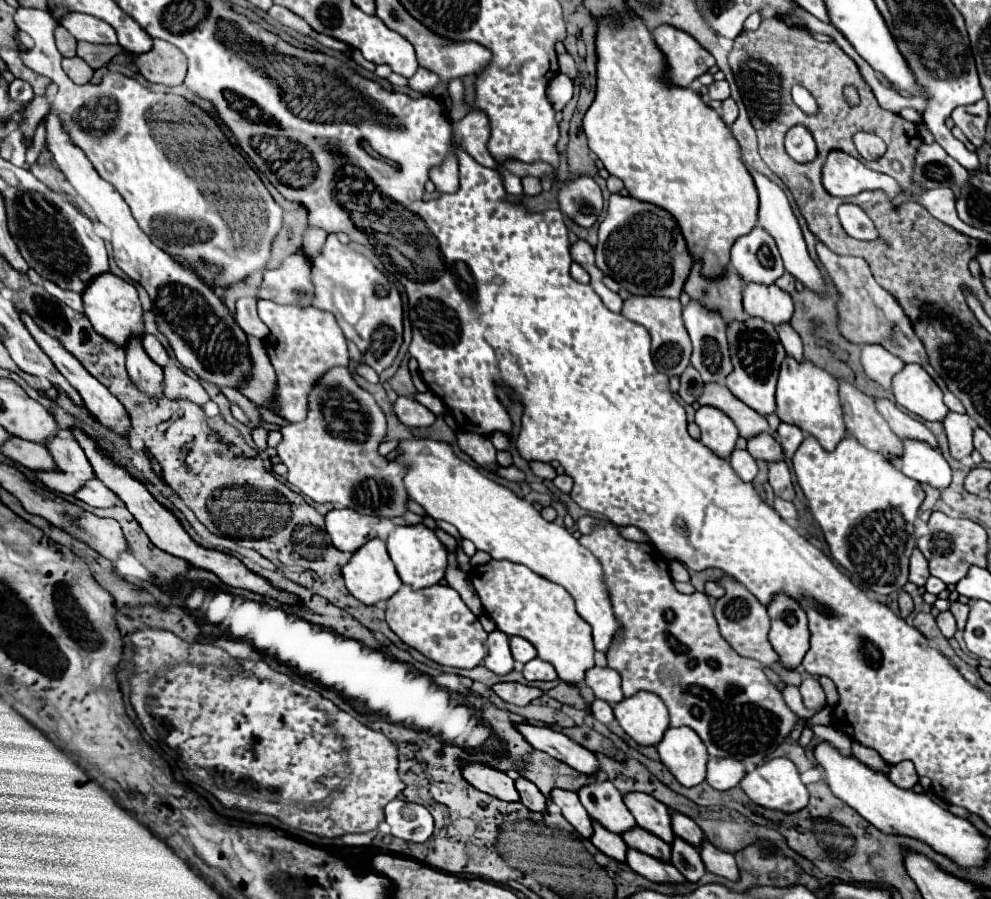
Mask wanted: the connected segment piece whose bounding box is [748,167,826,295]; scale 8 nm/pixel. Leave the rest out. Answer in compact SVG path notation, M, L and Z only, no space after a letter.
M748 167L748 169L750 169L750 173L752 173L752 177L754 177L754 183L756 183L756 189L758 189L758 195L760 195L758 225L760 225L762 229L766 229L766 231L774 237L774 241L776 241L776 245L778 245L778 251L780 251L780 255L782 255L782 261L784 261L786 271L792 273L798 281L802 281L804 287L808 287L808 289L812 289L814 293L820 293L820 295L822 295L822 293L826 291L824 275L822 275L822 271L818 269L818 265L816 265L816 263L812 261L812 257L810 257L810 251L808 251L808 247L806 247L802 229L800 229L798 219L796 219L796 215L794 215L794 211L792 211L792 207L790 207L790 203L788 203L786 193L784 193L776 183L772 183L770 179L766 179L762 173L756 173L752 167Z

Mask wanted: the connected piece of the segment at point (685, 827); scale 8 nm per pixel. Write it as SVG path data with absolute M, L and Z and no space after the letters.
M672 811L670 817L672 817L672 829L676 835L680 835L684 841L688 841L694 847L698 847L702 843L704 833L688 815L684 815L680 811Z

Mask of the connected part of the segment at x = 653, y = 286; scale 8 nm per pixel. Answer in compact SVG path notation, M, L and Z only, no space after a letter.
M614 193L608 201L608 213L598 229L596 265L616 279L632 295L680 297L682 285L692 269L692 253L676 219L654 203L636 201L630 195Z

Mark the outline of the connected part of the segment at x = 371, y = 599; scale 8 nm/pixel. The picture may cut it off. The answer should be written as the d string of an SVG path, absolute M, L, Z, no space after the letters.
M374 537L370 541L366 541L360 549L356 549L352 559L342 567L342 575L344 575L348 591L366 605L374 605L380 599L388 599L402 587L402 581L394 569L394 563L390 561L390 557L386 553L386 545L380 537Z

